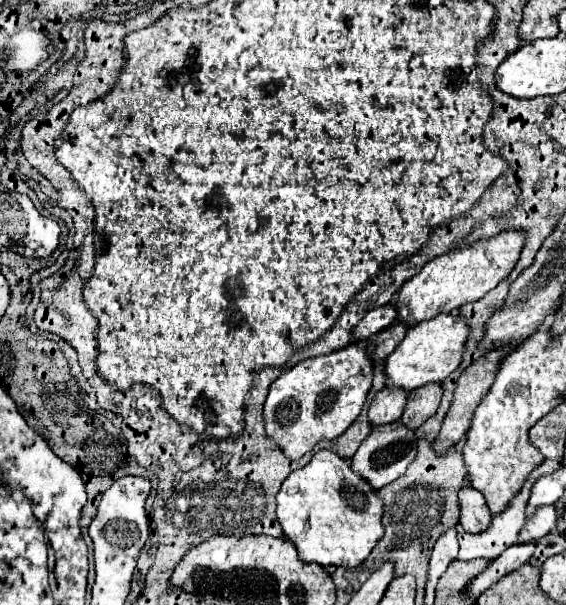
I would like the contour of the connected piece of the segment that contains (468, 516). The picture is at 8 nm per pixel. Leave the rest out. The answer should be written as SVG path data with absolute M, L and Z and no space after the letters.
M462 487L458 491L460 503L460 525L468 533L484 531L490 525L490 509L486 507L486 499L474 487Z

